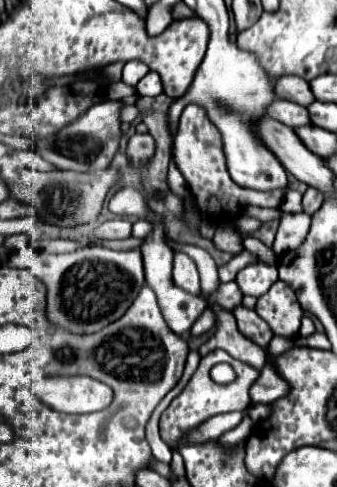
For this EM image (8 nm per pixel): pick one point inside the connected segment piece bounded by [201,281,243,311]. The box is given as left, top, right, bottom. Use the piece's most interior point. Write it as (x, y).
(227, 295)

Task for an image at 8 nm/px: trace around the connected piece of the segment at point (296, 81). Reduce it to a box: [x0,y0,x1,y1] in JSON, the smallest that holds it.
[275,75,313,107]

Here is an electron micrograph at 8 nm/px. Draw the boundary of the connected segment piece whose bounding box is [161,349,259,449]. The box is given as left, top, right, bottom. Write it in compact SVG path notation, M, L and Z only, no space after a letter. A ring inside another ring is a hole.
M215 349L215 351L211 351L209 355L205 355L205 357L201 359L197 371L195 371L193 377L189 379L187 387L181 391L179 397L175 397L175 399L171 401L171 405L167 407L167 411L161 415L161 437L165 439L165 443L169 443L169 447L175 449L177 443L179 443L179 439L183 437L183 433L189 431L189 429L193 429L193 427L197 427L197 425L203 423L205 419L209 419L209 417L213 417L213 415L217 415L217 413L229 413L229 411L243 411L243 409L247 409L249 403L251 403L251 401L249 401L249 387L255 383L257 375L259 375L259 371L255 371L253 367L249 367L249 365L245 365L245 363L241 363L241 361L237 361L237 359L233 359L233 357L231 357L227 351L223 351L223 349ZM221 361L229 363L229 365L235 369L235 373L237 373L237 379L235 379L233 383L229 383L229 385L219 385L219 383L215 383L215 381L209 377L211 367L217 365L217 363L221 363Z

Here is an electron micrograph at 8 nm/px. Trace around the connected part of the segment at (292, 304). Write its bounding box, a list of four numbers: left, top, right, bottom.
[255,281,303,337]

